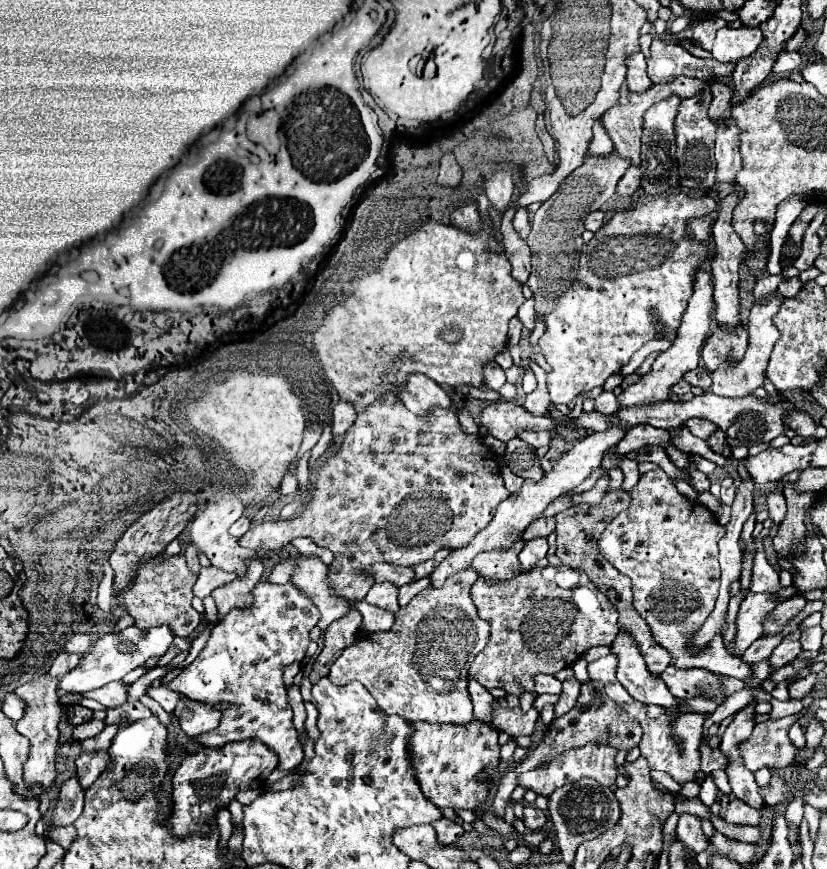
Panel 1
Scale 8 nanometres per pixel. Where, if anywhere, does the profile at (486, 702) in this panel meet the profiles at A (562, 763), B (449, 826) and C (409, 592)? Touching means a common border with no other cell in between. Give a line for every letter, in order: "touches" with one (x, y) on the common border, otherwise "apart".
A: apart
B: apart
C: apart

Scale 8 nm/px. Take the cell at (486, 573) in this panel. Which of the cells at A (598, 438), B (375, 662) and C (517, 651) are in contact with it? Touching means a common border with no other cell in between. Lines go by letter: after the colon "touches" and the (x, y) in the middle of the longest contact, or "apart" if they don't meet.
A: touches (493, 551)
B: touches (476, 572)
C: touches (501, 581)

